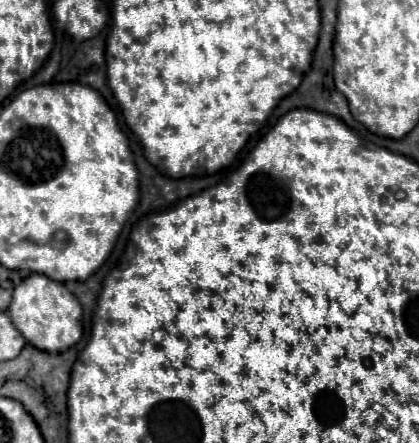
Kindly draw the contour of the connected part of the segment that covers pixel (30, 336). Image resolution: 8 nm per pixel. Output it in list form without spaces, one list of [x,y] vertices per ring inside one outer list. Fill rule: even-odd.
[[[43,274],[27,276],[15,290],[9,306],[9,318],[25,340],[45,352],[65,352],[81,340],[81,304],[79,300],[55,280]]]

